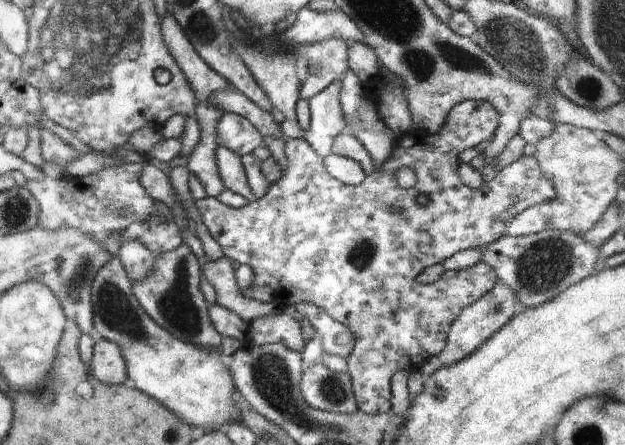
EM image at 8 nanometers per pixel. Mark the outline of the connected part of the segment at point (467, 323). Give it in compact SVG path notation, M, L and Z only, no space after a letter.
M501 281L493 286L481 299L464 307L459 317L450 325L445 347L438 358L443 366L459 363L474 351L477 351L494 333L497 333L517 312L518 304L514 291Z

